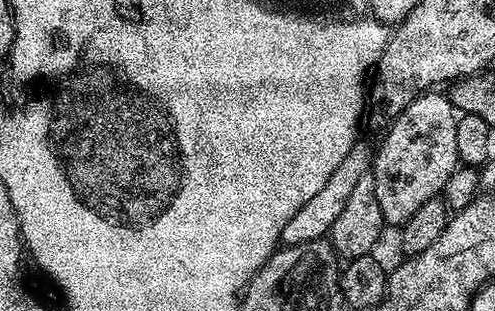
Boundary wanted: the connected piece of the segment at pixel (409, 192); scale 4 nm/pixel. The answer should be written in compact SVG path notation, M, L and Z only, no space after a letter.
M424 92L384 131L385 139L381 147L376 147L371 158L371 173L375 180L375 197L379 199L379 212L383 212L386 227L400 228L405 225L427 200L438 197L444 191L451 172L458 168L459 161L456 150L456 126L458 111L444 93Z

